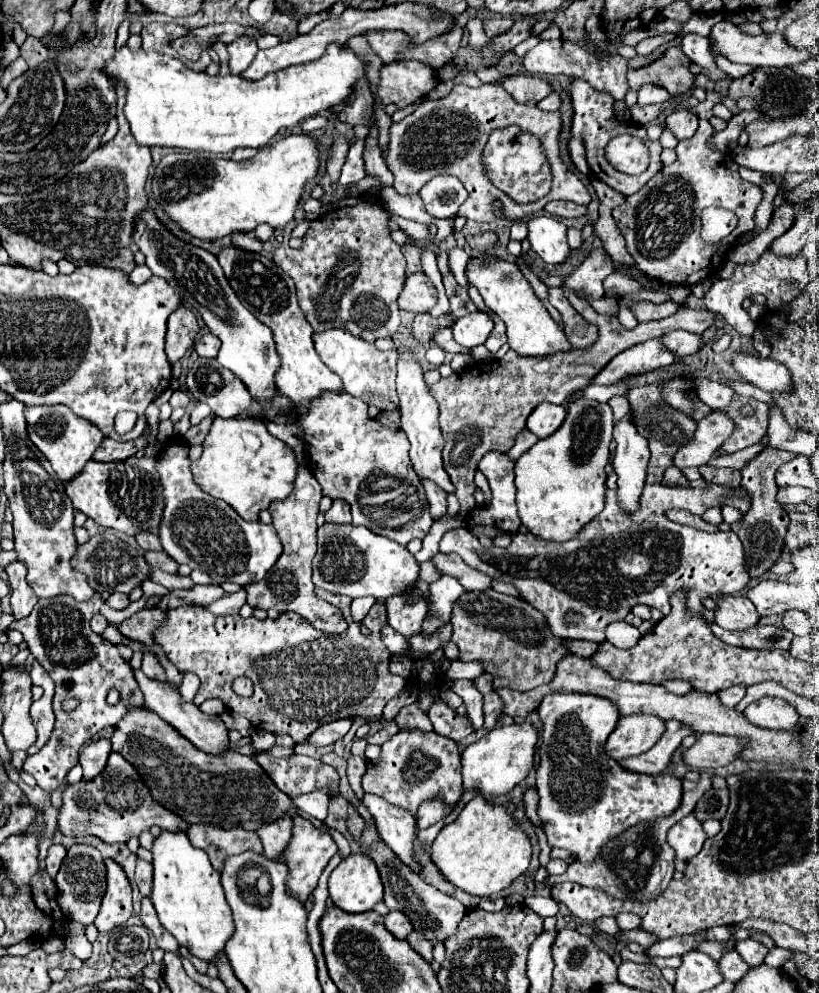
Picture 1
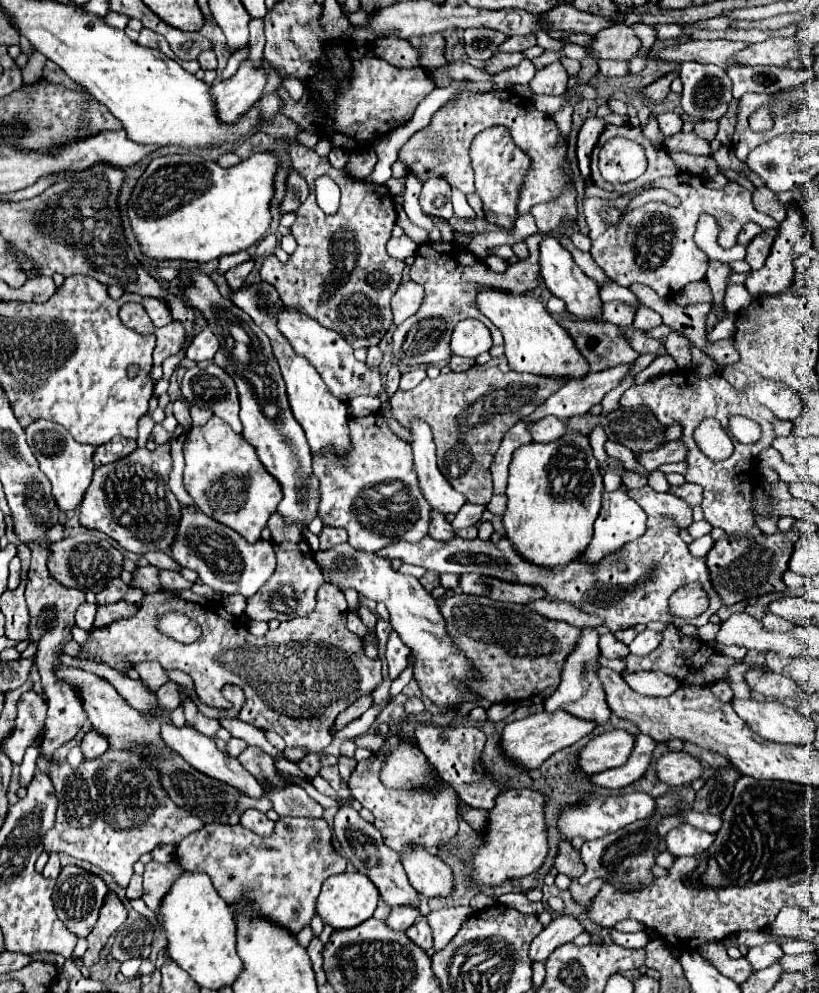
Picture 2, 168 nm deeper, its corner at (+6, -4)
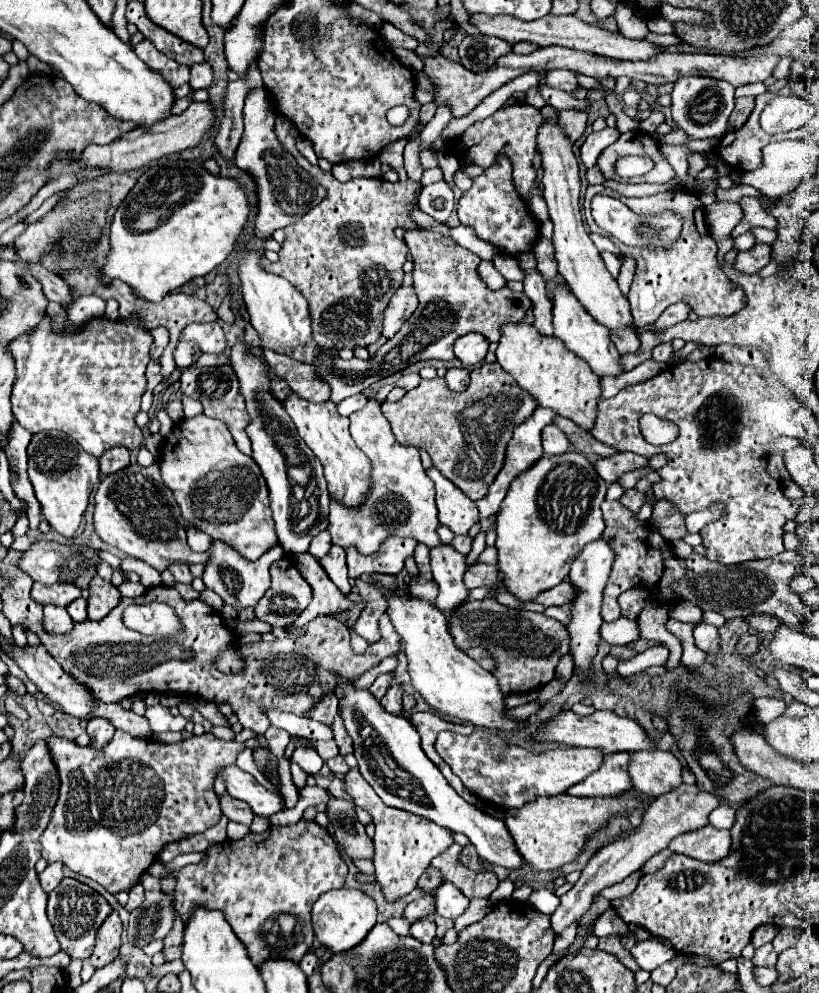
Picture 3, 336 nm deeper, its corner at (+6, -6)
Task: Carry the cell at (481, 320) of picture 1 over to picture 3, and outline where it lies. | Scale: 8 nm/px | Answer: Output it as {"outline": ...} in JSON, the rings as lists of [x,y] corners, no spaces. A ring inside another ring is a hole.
{"outline":[[[471,332],[461,336],[461,340],[457,340],[455,356],[461,360],[463,366],[477,366],[483,362],[487,348],[489,348],[489,340],[485,340],[485,336],[481,334]]]}

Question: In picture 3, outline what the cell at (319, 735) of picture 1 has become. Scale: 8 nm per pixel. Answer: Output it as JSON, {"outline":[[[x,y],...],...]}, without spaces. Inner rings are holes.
{"outline":[[[389,672],[389,674],[381,674],[373,684],[371,684],[371,692],[373,692],[373,696],[377,698],[377,700],[381,700],[383,696],[385,696],[385,692],[389,690],[389,686],[391,686],[391,680],[393,680],[393,674]]]}

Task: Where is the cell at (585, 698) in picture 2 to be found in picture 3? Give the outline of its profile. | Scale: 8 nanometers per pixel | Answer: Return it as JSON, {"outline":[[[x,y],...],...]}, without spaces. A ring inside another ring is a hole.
{"outline":[[[597,540],[593,544],[587,544],[583,548],[583,552],[577,556],[577,560],[571,566],[569,572],[569,582],[573,582],[573,586],[577,588],[577,600],[571,604],[571,624],[567,626],[569,634],[571,634],[571,652],[573,652],[573,660],[577,666],[577,672],[581,674],[581,678],[591,678],[589,666],[591,660],[595,656],[597,644],[601,640],[599,636],[599,628],[603,624],[601,620],[601,596],[603,596],[603,588],[607,582],[607,576],[611,572],[611,564],[613,564],[613,550],[609,544],[605,544],[605,540]]]}

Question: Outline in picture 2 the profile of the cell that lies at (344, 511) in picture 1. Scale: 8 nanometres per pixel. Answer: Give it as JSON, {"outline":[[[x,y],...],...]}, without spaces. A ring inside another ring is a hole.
{"outline":[[[323,526],[321,534],[319,534],[319,542],[321,542],[321,550],[327,548],[327,546],[335,546],[335,544],[341,544],[347,540],[347,534],[345,530],[341,528],[333,528],[333,526]]]}

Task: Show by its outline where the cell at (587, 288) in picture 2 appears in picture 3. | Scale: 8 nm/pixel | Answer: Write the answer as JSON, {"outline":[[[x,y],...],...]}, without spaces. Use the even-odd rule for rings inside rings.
{"outline":[[[557,286],[555,298],[553,298],[553,326],[555,326],[555,336],[563,340],[565,348],[569,348],[575,356],[583,358],[591,368],[597,378],[605,376],[619,376],[623,374],[623,364],[619,362],[619,352],[613,348],[613,342],[609,340],[609,330],[601,324],[597,324],[589,312],[579,304],[579,300],[569,292],[565,286]]]}

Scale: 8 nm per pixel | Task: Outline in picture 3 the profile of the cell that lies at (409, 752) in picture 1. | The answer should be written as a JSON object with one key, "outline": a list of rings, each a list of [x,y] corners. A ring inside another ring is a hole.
{"outline":[[[351,768],[349,774],[345,776],[345,792],[353,798],[357,806],[365,808],[375,820],[373,864],[375,864],[377,884],[381,886],[387,902],[397,902],[417,886],[419,876],[425,872],[425,868],[429,868],[431,860],[451,846],[453,832],[449,832],[447,828],[437,828],[437,824],[421,816],[413,816],[409,812],[385,806],[381,798],[369,788],[365,778],[357,772],[357,768]]]}

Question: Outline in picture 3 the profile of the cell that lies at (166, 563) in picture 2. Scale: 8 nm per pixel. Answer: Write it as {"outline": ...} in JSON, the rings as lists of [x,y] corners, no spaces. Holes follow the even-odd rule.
{"outline":[[[171,564],[171,566],[169,566],[169,572],[175,576],[177,582],[191,584],[191,580],[193,580],[193,574],[191,574],[191,570],[189,570],[187,564]]]}

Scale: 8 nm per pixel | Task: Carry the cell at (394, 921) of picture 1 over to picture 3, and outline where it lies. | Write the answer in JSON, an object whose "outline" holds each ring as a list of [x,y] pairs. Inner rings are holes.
{"outline":[[[431,892],[425,894],[423,898],[411,902],[411,904],[405,908],[405,918],[407,918],[409,922],[419,920],[419,918],[425,918],[425,916],[431,916],[431,914],[435,914],[435,896],[433,896]]]}

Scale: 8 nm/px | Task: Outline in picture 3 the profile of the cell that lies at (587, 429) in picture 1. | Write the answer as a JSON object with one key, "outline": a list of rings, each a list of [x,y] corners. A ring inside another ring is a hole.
{"outline":[[[577,452],[543,456],[525,476],[513,482],[495,520],[497,564],[509,594],[521,602],[533,602],[541,592],[567,578],[571,562],[581,554],[581,548],[599,540],[605,530],[601,516],[605,492],[607,482]]]}

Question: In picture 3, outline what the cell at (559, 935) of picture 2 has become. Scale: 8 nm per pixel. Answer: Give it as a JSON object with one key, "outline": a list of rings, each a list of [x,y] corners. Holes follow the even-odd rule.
{"outline":[[[681,784],[673,792],[667,792],[665,796],[655,798],[647,806],[647,812],[645,812],[641,824],[635,828],[635,832],[631,836],[621,838],[621,840],[605,846],[603,850],[599,850],[591,858],[587,868],[583,870],[583,874],[581,874],[579,882],[573,886],[573,890],[567,892],[565,896],[561,896],[561,904],[557,908],[557,912],[551,916],[553,932],[561,934],[569,924],[579,920],[589,910],[589,906],[591,906],[593,898],[599,894],[599,890],[603,890],[611,884],[617,884],[617,882],[625,880],[629,874],[641,870],[641,866],[653,854],[665,850],[673,838],[677,838],[679,834],[693,832],[693,830],[699,830],[699,828],[707,826],[709,824],[709,814],[721,802],[723,802],[721,796],[715,796],[711,792],[705,792],[705,790],[699,790],[697,786],[687,786],[687,784]]]}

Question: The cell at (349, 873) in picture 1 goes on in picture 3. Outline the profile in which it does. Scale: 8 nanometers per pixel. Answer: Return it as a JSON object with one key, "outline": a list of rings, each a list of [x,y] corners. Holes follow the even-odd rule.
{"outline":[[[353,888],[333,890],[321,896],[317,904],[313,904],[315,938],[319,940],[321,946],[325,946],[333,954],[341,954],[359,946],[375,924],[377,924],[377,906],[361,890],[353,890]]]}

